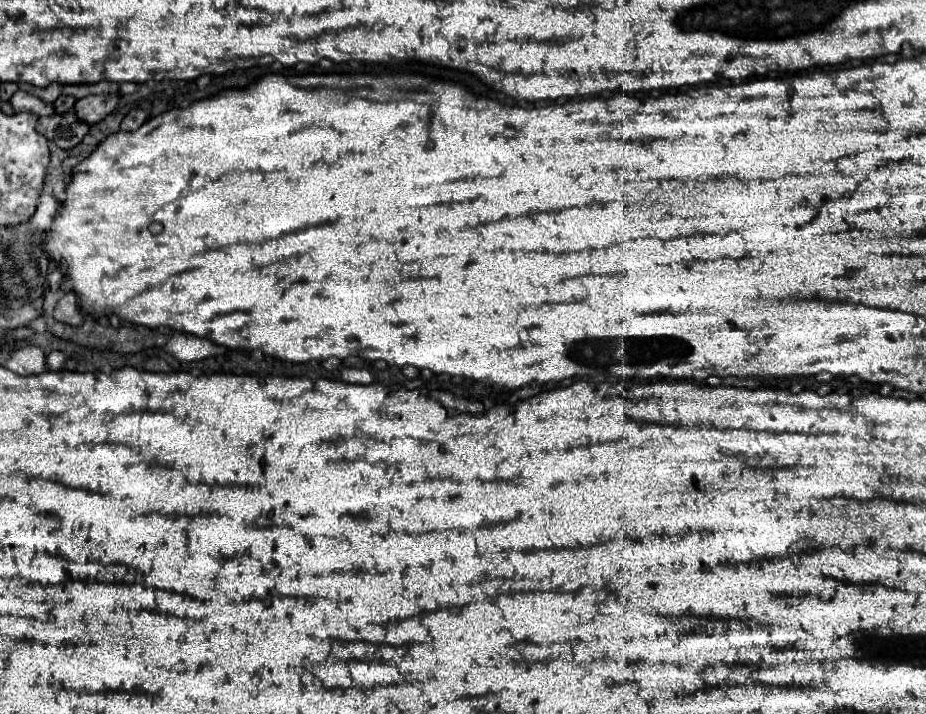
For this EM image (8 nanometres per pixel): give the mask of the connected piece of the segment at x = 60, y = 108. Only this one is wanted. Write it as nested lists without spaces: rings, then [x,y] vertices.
[[[60,95],[56,101],[54,101],[54,113],[66,113],[66,111],[72,111],[76,99],[70,95]]]

